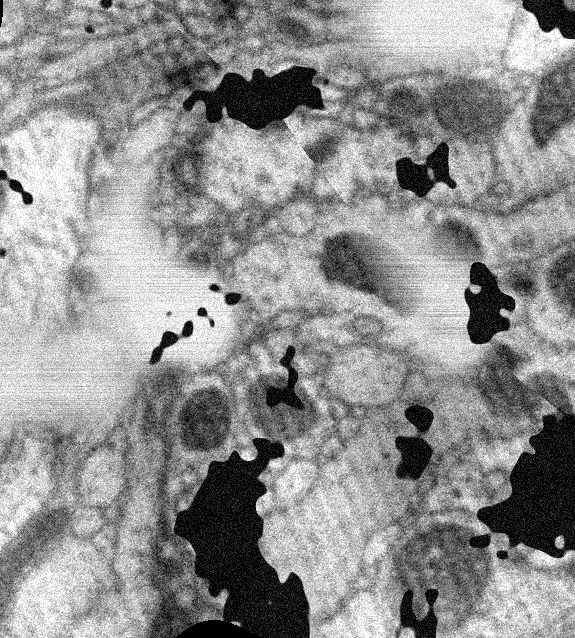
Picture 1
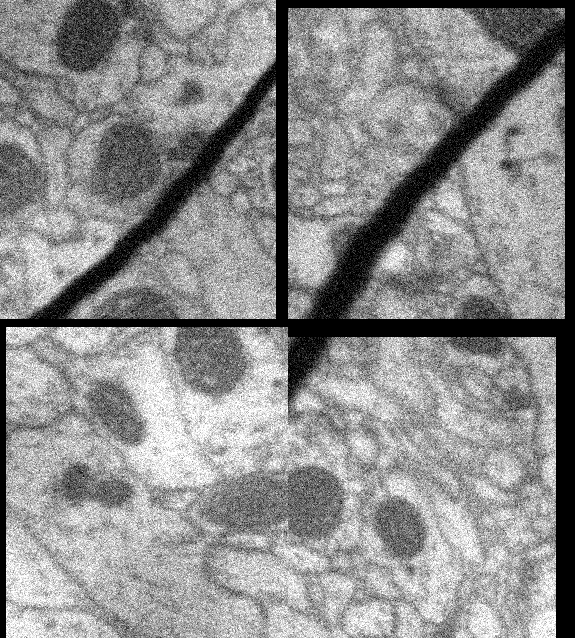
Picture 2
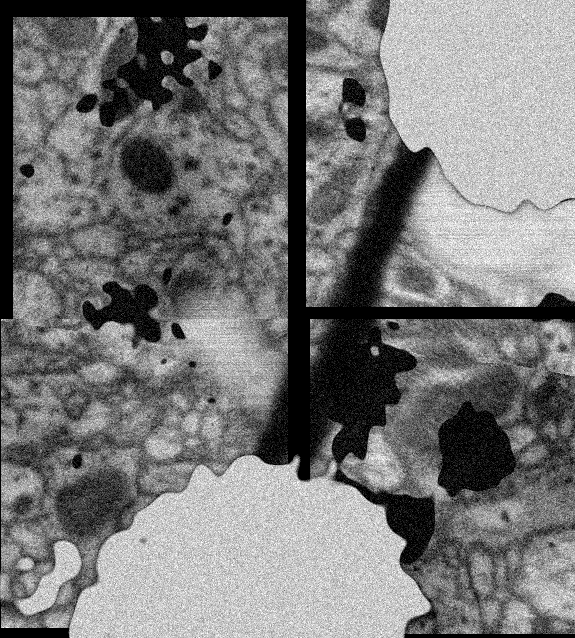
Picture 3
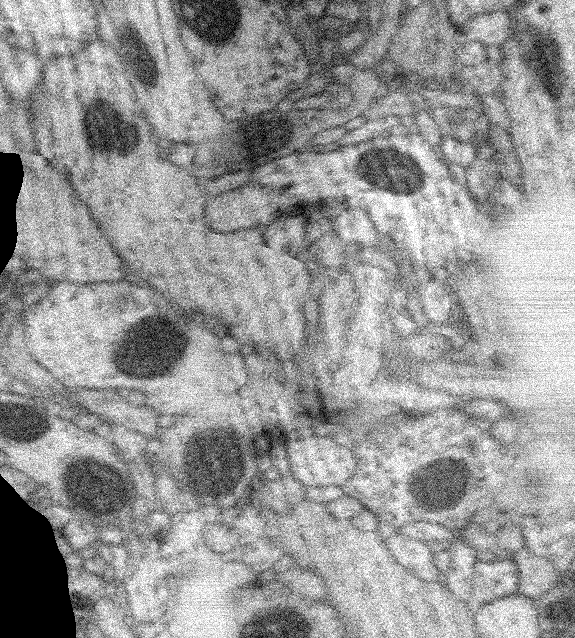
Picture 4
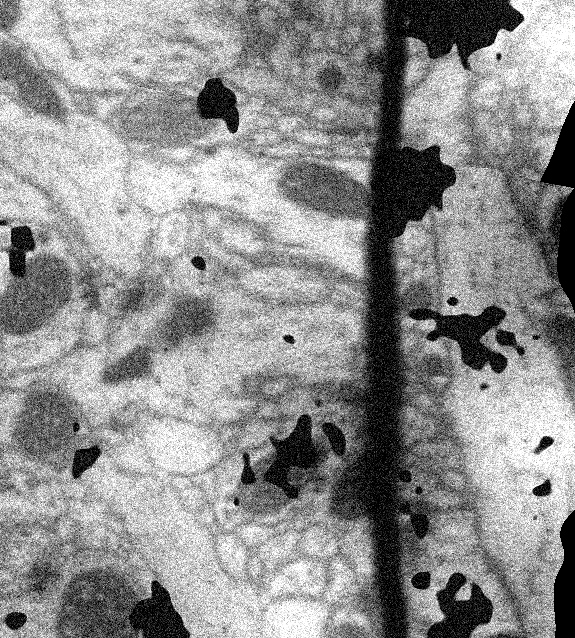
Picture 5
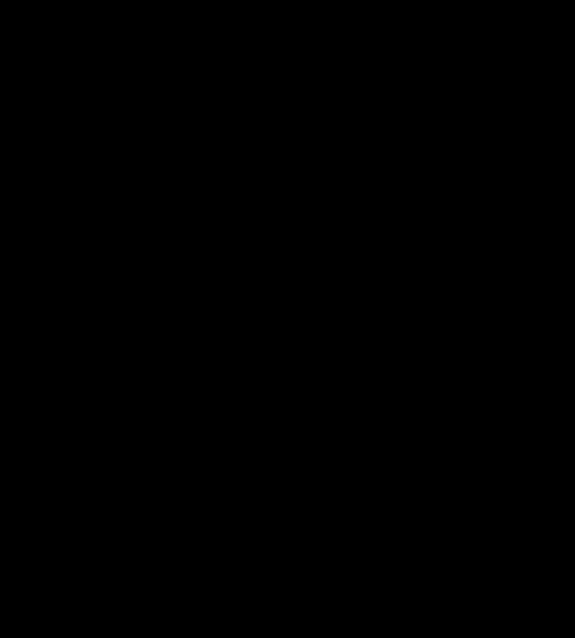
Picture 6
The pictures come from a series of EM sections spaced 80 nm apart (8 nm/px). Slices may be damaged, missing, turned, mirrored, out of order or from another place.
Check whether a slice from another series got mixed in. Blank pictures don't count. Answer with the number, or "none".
3

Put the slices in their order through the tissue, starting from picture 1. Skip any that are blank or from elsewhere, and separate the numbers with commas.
1, 5, 2, 4

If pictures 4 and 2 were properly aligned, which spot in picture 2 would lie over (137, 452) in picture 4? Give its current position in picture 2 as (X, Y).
(55, 152)

